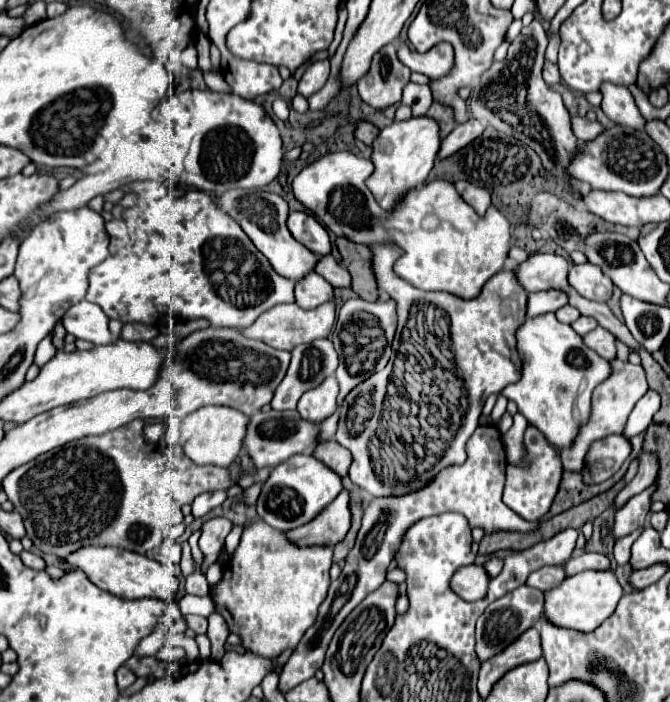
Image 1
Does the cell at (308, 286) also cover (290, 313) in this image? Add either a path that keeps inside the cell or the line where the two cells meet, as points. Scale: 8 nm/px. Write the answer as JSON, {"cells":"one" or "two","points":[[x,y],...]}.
{"cells":"two","points":[[295,302],[302,309],[312,310],[317,309],[320,305],[322,305],[322,303],[326,303],[326,301],[329,301],[331,298],[334,298]]}

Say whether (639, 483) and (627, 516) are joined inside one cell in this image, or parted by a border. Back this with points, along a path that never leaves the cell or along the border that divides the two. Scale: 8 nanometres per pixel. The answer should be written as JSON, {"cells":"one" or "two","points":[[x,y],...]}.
{"cells":"two","points":[[618,510],[620,510],[632,497],[634,497],[634,495],[638,495],[638,493],[643,493],[647,488],[650,488],[650,485],[655,484]]}

